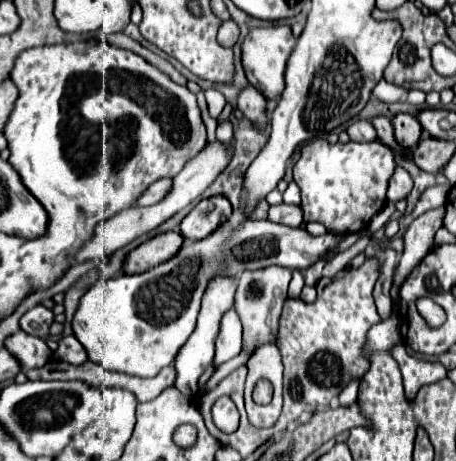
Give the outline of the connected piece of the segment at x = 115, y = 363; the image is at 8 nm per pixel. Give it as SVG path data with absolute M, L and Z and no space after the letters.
M245 221L237 227L225 223L221 229L211 233L203 241L185 241L183 249L171 261L157 265L141 275L121 275L115 279L99 279L79 303L79 309L73 317L73 335L85 347L91 361L99 363L107 371L117 371L135 377L155 377L163 367L171 365L175 353L183 347L189 335L195 329L203 291L213 275L229 273L237 275L245 269L261 269L269 265L281 265L289 269L309 269L321 259L331 259L335 249L345 237L337 233L311 235L303 227L287 227L273 221Z

